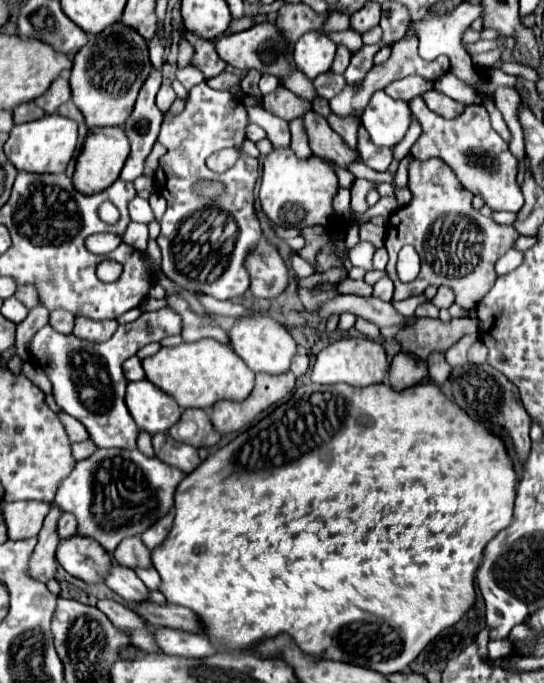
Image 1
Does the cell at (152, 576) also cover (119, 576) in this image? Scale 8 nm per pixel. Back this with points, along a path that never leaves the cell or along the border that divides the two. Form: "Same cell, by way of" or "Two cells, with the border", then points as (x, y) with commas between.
Two cells, with the border (135, 570), (136, 575), (138, 575), (138, 577), (144, 582), (144, 585), (148, 587), (149, 592)

